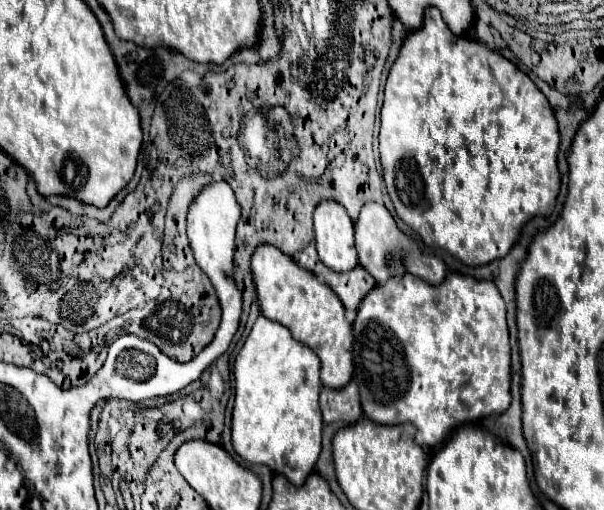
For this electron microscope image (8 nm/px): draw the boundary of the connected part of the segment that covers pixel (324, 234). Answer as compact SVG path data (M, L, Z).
M322 201L314 211L314 229L316 229L316 249L334 271L350 271L358 265L356 247L354 247L354 225L346 209L338 201Z

